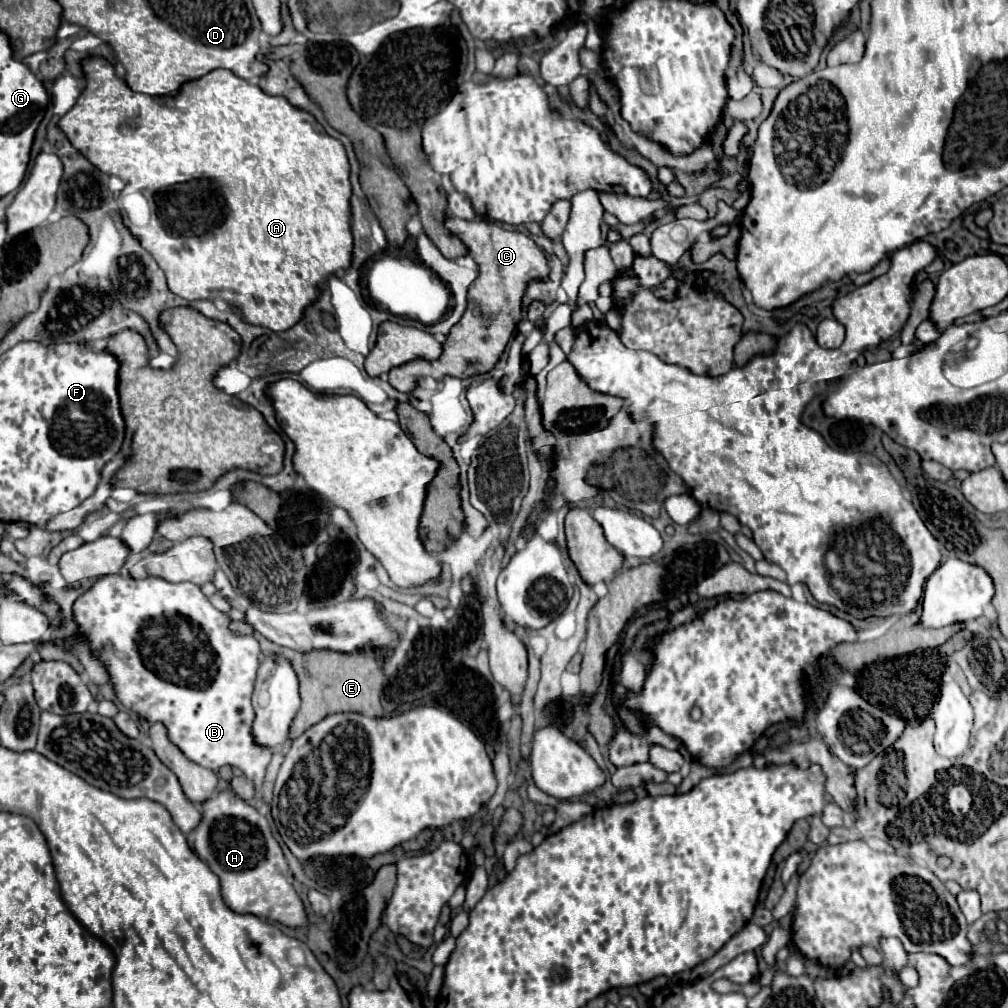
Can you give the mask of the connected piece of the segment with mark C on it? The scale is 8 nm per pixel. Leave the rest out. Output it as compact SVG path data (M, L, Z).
M448 217L446 227L462 239L462 243L470 249L470 255L476 259L476 263L480 263L480 275L468 291L468 311L464 313L464 319L460 319L460 323L456 323L446 337L444 355L432 363L416 359L416 363L390 371L390 385L402 393L412 393L422 377L442 381L446 375L468 379L490 373L504 355L508 339L514 335L516 325L522 319L522 297L528 283L534 279L546 281L550 273L542 247L538 247L528 235L505 229L499 223L484 218L464 221Z

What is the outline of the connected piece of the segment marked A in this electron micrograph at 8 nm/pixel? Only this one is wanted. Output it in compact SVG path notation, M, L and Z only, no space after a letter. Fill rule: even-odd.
M90 57L84 61L86 71L86 89L78 97L72 111L68 111L58 127L68 135L72 145L100 171L108 175L118 175L126 187L124 195L132 191L140 191L150 205L150 221L148 225L140 227L138 231L132 231L142 247L156 259L160 269L168 277L168 287L172 293L180 295L188 301L198 299L210 299L216 301L226 299L234 307L242 311L242 317L246 323L266 327L270 331L288 331L294 327L306 313L306 307L314 303L316 289L328 283L332 275L338 271L346 271L352 265L352 251L354 251L354 237L352 237L352 185L350 185L350 163L346 157L344 145L330 137L324 127L310 115L308 111L288 103L288 99L278 95L264 93L258 85L252 85L238 75L234 75L228 69L216 69L204 75L204 79L196 79L192 83L186 83L180 95L176 97L152 97L144 93L136 93L128 87L128 83L122 77L116 77L116 69L102 57Z

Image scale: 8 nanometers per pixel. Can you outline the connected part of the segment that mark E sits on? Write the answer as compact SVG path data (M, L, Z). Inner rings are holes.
M262 635L254 637L260 641L262 653L272 655L272 653L282 653L284 657L290 659L294 671L298 673L300 679L300 697L302 697L302 707L298 709L298 715L294 717L290 725L290 739L298 739L308 727L316 725L328 715L334 713L344 713L344 711L354 711L362 713L368 717L382 717L384 709L380 705L380 691L382 691L382 679L384 671L372 655L336 655L332 651L312 651L312 655L300 655L296 651L288 651L286 647L276 647L276 643L264 639Z

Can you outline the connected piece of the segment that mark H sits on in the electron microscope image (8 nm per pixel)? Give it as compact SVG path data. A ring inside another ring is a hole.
M224 789L202 803L202 821L186 837L190 849L218 875L222 899L234 913L252 913L288 927L306 925L304 905L290 883L286 857L272 837L268 821L232 789Z

